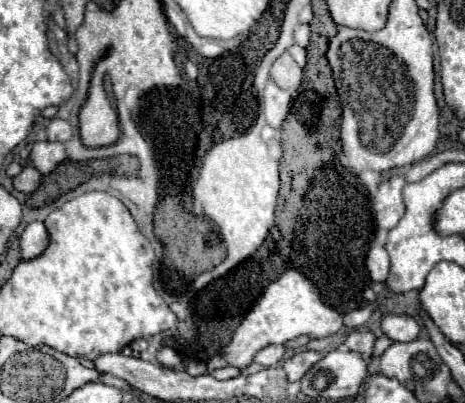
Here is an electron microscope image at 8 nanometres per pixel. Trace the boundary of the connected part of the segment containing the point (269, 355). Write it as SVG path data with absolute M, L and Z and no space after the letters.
M267 346L255 354L255 362L261 366L275 366L285 354L285 346Z

